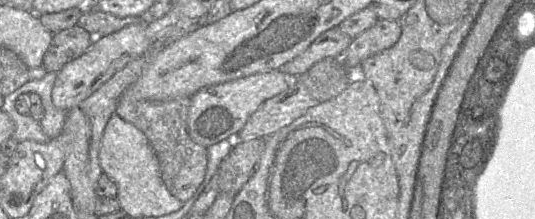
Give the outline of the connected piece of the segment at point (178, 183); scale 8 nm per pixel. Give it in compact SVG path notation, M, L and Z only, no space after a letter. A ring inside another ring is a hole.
M191 97L167 101L130 101L120 98L116 113L133 124L147 137L159 164L160 174L169 192L183 203L189 200L203 182L208 162L207 148L194 142L188 133Z

